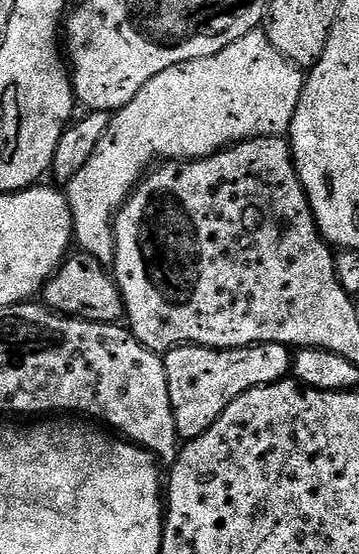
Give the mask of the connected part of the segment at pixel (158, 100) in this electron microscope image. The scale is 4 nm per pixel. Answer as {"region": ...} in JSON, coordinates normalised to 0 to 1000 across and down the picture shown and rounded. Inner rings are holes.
{"region":[[[705,56],[674,63],[674,70],[641,78],[641,85],[630,85],[607,99],[585,99],[563,106],[496,114],[485,121],[462,121],[462,128],[451,128],[451,135],[429,135],[429,143],[418,143],[418,150],[407,150],[407,157],[396,157],[396,164],[384,164],[384,171],[373,171],[373,179],[362,179],[362,186],[351,186],[351,193],[326,197],[309,206],[295,244],[284,244],[284,251],[273,258],[262,280],[251,280],[251,294],[240,294],[240,301],[228,301],[228,309],[217,309],[217,316],[206,316],[206,323],[187,329],[184,354],[189,372],[201,383],[201,410],[206,415],[209,440],[214,444],[223,440],[226,446],[237,449],[231,455],[242,458],[242,462],[273,468],[292,482],[309,480],[323,460],[323,435],[318,430],[323,384],[357,365],[357,354],[362,354],[368,343],[390,332],[404,314],[409,314],[437,292],[510,294],[518,291],[560,291],[565,283],[582,283],[588,276],[610,276],[616,269],[632,269],[638,262],[652,262],[674,255],[699,255],[708,247],[791,247],[813,231],[819,200],[836,184],[850,144],[850,134],[838,130],[827,119],[816,117],[811,110],[799,110],[797,105],[755,81],[755,74],[735,56]]]}

